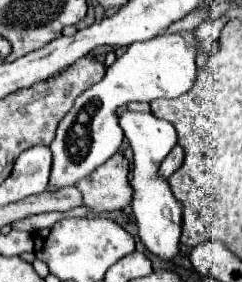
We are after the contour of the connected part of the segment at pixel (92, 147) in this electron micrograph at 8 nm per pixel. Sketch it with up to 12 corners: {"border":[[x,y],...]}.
{"border":[[194,30],[128,46],[60,122],[48,190],[120,150],[116,114],[196,80]]}

